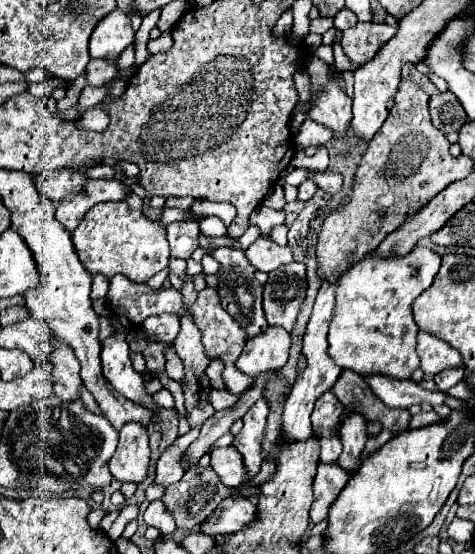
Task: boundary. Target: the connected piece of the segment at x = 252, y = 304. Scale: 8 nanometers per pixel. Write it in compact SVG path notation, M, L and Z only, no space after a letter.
M221 247L221 249L215 249L211 255L221 263L217 279L219 279L219 299L221 299L223 309L231 313L231 317L241 325L241 329L245 329L247 339L255 337L257 333L263 333L269 325L265 321L265 313L263 313L263 305L261 305L263 287L253 277L255 275L253 265L249 265L249 261L245 259L245 253L239 249Z

